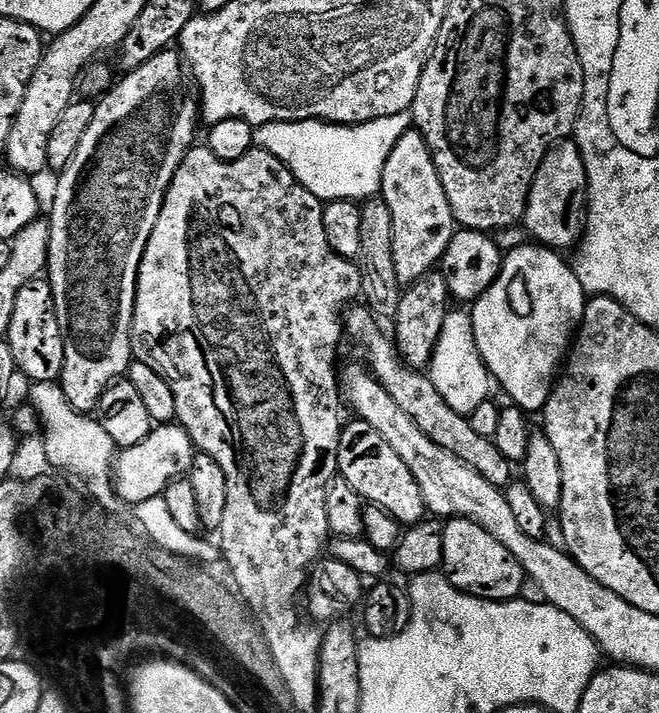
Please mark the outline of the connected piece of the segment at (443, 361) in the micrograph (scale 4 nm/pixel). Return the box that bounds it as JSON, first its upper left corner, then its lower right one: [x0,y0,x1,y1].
[426,311,493,417]

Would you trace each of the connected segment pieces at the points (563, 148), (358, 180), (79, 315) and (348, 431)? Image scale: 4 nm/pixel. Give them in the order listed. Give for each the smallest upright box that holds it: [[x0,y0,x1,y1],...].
[[522,142,588,249],[255,111,413,202],[46,50,202,414],[338,418,428,526]]

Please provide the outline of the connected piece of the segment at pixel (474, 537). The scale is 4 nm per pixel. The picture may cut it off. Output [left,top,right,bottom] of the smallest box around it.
[442,516,526,600]

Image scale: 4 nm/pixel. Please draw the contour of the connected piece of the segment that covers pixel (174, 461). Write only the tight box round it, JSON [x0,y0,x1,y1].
[114,422,197,505]

